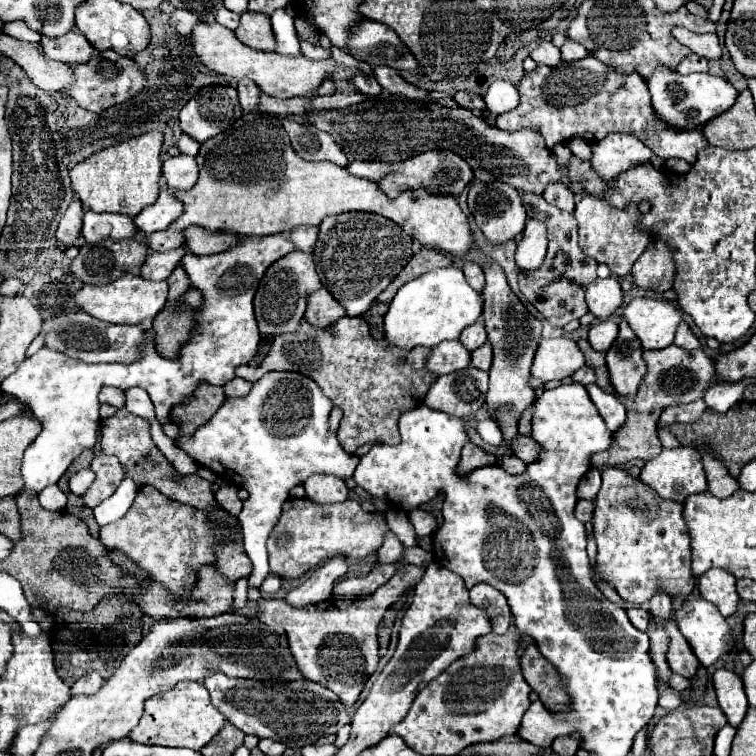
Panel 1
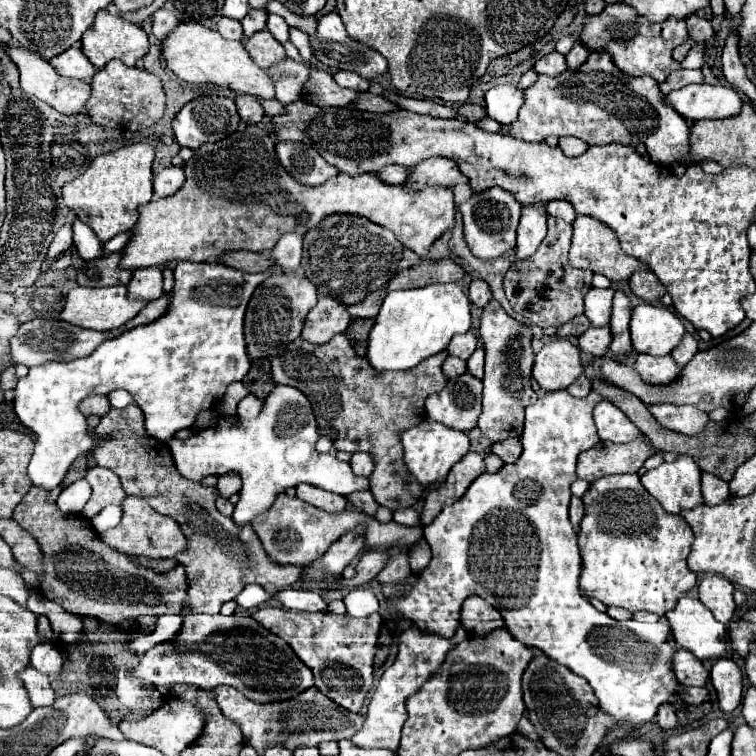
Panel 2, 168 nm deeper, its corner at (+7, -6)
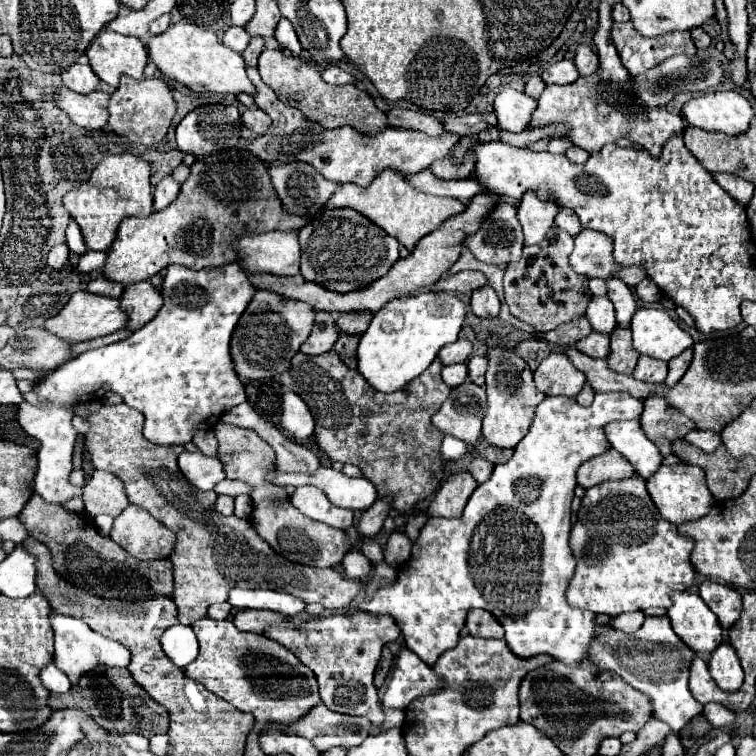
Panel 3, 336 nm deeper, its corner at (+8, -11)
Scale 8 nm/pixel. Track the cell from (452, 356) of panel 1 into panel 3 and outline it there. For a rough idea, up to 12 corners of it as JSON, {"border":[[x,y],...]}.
{"border":[[465,363],[443,367],[441,375],[449,387],[457,387],[467,377]]}

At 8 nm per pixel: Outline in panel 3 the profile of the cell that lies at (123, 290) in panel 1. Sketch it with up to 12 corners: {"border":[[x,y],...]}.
{"border":[[73,293],[45,329],[69,343],[127,327],[119,299]]}

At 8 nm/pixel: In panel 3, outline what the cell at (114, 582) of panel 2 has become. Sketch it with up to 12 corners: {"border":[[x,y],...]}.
{"border":[[33,495],[19,513],[57,575],[121,601],[173,597],[169,559],[139,561],[85,515]]}

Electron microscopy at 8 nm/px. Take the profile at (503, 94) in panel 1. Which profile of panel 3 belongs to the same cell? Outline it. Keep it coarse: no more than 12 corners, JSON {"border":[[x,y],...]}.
{"border":[[515,89],[493,99],[497,127],[521,133],[537,101]]}

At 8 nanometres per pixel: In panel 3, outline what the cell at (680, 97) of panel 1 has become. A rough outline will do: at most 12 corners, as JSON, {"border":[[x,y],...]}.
{"border":[[737,91],[691,97],[681,115],[705,131],[745,133],[755,117]]}

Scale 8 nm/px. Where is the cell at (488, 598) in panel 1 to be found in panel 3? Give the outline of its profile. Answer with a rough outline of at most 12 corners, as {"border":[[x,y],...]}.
{"border":[[471,609],[469,635],[503,639],[503,627],[489,611]]}

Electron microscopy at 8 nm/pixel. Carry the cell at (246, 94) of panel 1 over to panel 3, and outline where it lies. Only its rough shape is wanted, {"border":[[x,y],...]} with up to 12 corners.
{"border":[[247,109],[241,115],[243,125],[263,135],[271,117],[261,109]]}

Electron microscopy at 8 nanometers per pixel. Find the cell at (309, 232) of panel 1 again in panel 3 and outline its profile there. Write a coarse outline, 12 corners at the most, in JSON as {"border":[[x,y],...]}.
{"border":[[295,233],[237,239],[247,273],[299,273]]}

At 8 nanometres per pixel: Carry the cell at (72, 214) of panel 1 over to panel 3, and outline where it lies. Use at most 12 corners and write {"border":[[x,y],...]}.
{"border":[[59,243],[47,255],[47,265],[61,269],[67,263],[69,247]]}

